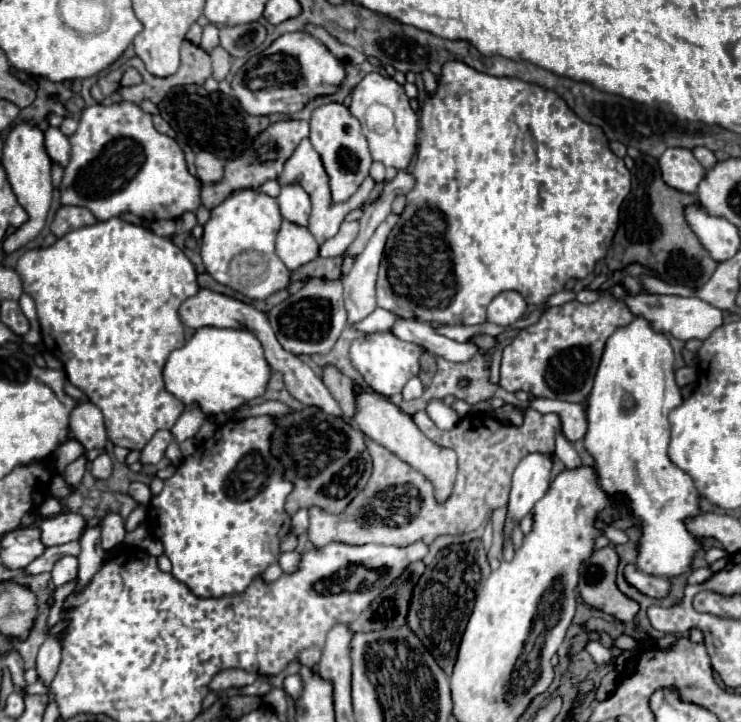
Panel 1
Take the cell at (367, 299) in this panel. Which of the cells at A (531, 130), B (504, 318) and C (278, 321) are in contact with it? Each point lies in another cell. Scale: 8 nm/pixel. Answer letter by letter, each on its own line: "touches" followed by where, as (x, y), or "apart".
A: touches (380, 262)
B: apart
C: touches (343, 301)

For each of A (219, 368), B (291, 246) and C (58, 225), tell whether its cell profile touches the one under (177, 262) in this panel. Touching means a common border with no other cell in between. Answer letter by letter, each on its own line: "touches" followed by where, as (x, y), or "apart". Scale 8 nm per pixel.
A: touches (163, 377)
B: apart
C: touches (77, 228)

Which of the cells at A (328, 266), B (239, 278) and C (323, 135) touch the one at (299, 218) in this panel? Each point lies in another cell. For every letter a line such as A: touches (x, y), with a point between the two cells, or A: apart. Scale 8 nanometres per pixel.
A: apart
B: touches (279, 209)
C: apart

